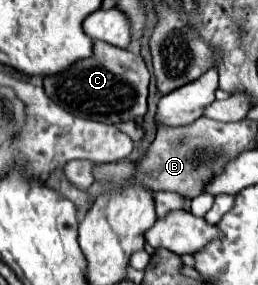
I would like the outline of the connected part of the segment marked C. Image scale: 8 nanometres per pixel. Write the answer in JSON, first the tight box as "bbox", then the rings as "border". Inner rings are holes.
{"bbox":[44,41,150,123],"border":[[[94,41],[92,57],[76,61],[62,73],[46,75],[44,91],[56,105],[72,115],[100,123],[120,123],[142,117],[146,113],[148,81],[150,73],[138,53],[112,47],[104,41]],[[124,67],[128,67],[128,71]]]}

